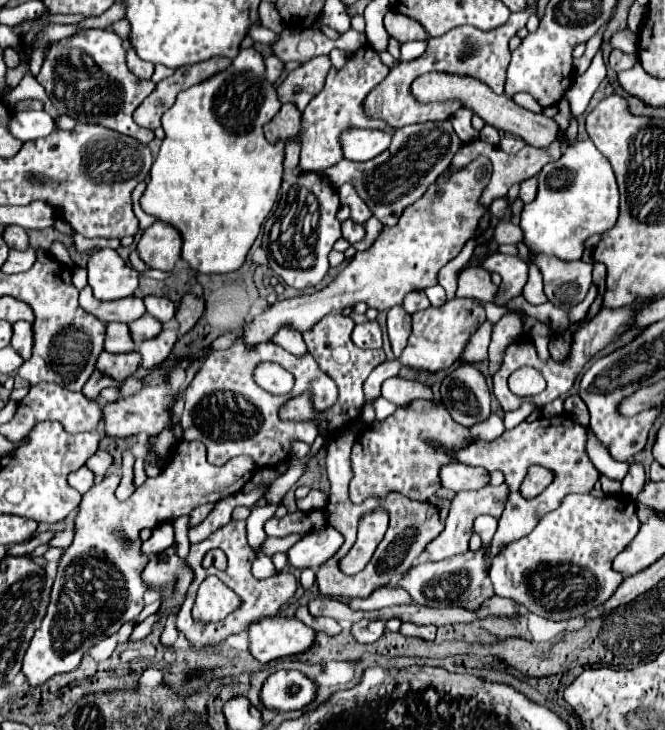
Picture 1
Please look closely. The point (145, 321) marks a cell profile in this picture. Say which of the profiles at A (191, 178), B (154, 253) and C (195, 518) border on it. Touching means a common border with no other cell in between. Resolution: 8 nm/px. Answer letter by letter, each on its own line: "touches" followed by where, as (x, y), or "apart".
A: apart
B: apart
C: apart

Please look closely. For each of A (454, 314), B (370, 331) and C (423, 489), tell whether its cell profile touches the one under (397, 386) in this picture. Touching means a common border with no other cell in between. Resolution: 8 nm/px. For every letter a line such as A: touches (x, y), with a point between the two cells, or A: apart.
A: touches (385, 380)
B: apart
C: touches (415, 401)

